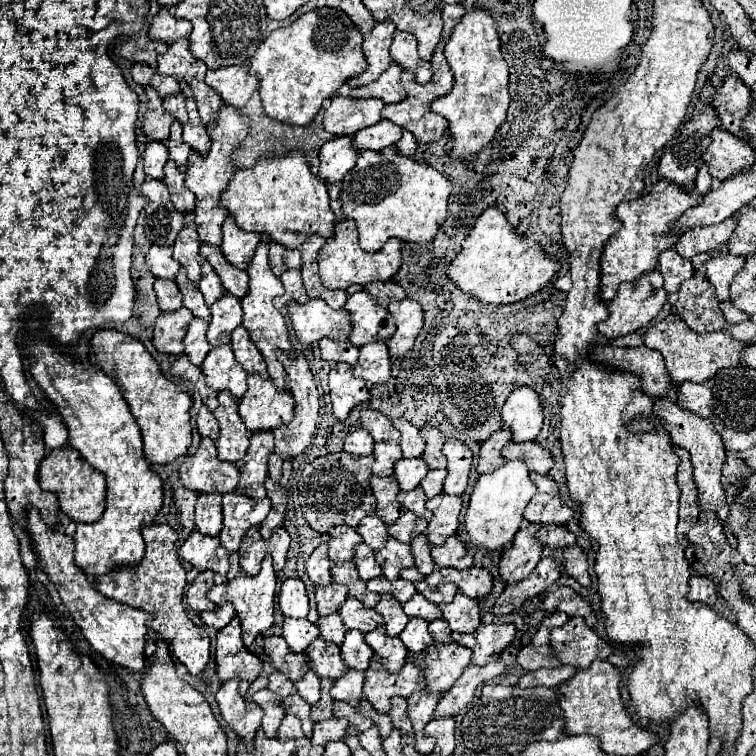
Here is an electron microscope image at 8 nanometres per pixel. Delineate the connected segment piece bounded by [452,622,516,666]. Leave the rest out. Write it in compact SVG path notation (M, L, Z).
M482 624L476 632L470 634L460 634L454 632L452 638L458 644L468 646L474 652L472 664L484 666L494 654L502 652L514 638L516 638L516 624Z

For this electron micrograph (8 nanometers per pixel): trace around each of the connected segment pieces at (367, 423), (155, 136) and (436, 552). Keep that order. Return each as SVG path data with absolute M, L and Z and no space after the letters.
M360 410L360 420L362 420L362 426L372 434L372 438L376 442L380 442L380 440L398 440L400 438L400 432L396 432L392 422L382 412Z
M146 86L146 94L148 94L148 110L144 116L144 134L150 140L168 140L174 118L168 116L162 98L154 88Z
M456 534L440 546L432 546L432 558L438 566L454 566L458 570L470 568L474 562L468 546Z

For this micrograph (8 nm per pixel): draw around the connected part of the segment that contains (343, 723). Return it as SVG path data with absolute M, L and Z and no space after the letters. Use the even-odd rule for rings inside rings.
M330 718L330 720L324 720L324 722L316 722L312 744L322 744L324 746L332 740L342 740L348 726L350 724L344 718Z

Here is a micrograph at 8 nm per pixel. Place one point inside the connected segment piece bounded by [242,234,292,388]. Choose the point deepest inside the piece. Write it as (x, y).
(262, 319)

